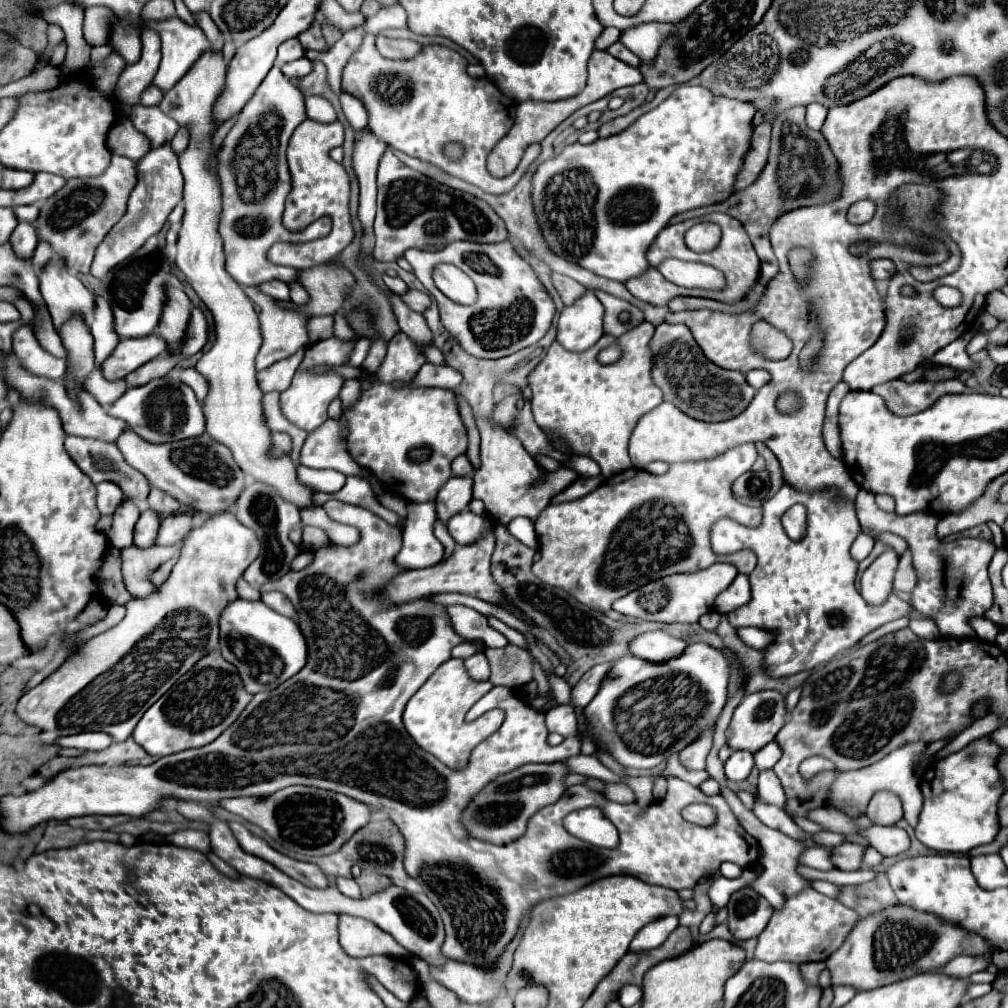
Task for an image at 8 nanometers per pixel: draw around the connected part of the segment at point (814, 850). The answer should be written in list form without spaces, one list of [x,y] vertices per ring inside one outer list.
[[[809,846],[803,850],[803,854],[799,856],[801,864],[817,868],[817,870],[831,870],[833,864],[829,860],[829,850],[823,846]]]

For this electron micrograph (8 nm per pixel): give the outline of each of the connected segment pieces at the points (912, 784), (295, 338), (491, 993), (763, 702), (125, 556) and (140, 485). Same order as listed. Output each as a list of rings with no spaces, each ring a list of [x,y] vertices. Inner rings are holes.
[[[909,742],[897,750],[893,750],[891,754],[887,754],[883,760],[859,768],[859,770],[851,770],[851,772],[837,772],[831,790],[827,794],[827,804],[835,808],[835,802],[851,802],[853,806],[857,806],[859,810],[867,808],[867,802],[871,800],[871,796],[879,790],[889,790],[893,794],[897,794],[903,802],[903,810],[905,810],[905,820],[909,822],[909,826],[915,828],[915,822],[919,820],[919,810],[923,806],[923,796],[919,790],[919,778],[913,772],[913,762],[923,754],[925,744],[923,742]]]
[[[253,286],[245,287],[244,291],[257,306],[261,306],[259,324],[261,324],[261,334],[263,334],[263,346],[259,348],[259,354],[257,354],[257,358],[255,358],[257,370],[263,370],[263,368],[275,364],[277,360],[283,360],[283,358],[295,354],[297,348],[309,344],[309,340],[307,340],[307,330],[305,330],[307,316],[297,314],[297,312],[291,312],[291,310],[283,310],[283,308],[275,306],[275,300],[273,300],[273,298],[261,294],[261,292],[259,292],[257,288],[253,288]]]
[[[531,910],[525,914],[515,938],[507,944],[507,950],[503,950],[503,954],[499,958],[495,958],[495,962],[491,962],[491,966],[479,966],[479,964],[473,964],[473,962],[451,962],[449,960],[443,968],[431,968],[431,978],[437,980],[439,984],[447,986],[449,990],[453,990],[459,998],[463,998],[469,1004],[483,1004],[483,1002],[495,998],[503,990],[503,980],[505,980],[507,972],[511,970],[513,954],[515,954],[515,950],[521,942],[521,936],[523,936],[523,930],[525,930],[527,922],[531,922]]]
[[[763,690],[755,692],[743,698],[743,702],[735,708],[735,714],[731,718],[731,724],[725,732],[727,736],[727,746],[737,752],[737,750],[747,750],[751,754],[759,752],[763,746],[773,742],[775,734],[781,730],[785,724],[785,698],[775,692],[775,690]]]
[[[151,546],[151,548],[121,548],[123,562],[123,582],[127,590],[139,598],[147,598],[147,594],[155,592],[151,582],[151,574],[157,566],[173,558],[175,548],[167,546]]]
[[[67,436],[65,438],[65,450],[69,452],[71,460],[97,484],[103,480],[111,480],[115,482],[123,494],[127,494],[127,498],[131,500],[145,500],[149,494],[149,484],[147,478],[143,478],[143,474],[139,474],[139,470],[135,470],[133,466],[127,466],[127,462],[123,462],[123,454],[119,454],[119,448],[115,444],[109,442],[101,442],[101,440],[91,440],[91,438],[77,438],[77,436]]]

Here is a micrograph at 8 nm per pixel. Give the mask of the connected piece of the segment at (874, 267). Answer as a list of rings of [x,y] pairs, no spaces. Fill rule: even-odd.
[[[877,258],[877,260],[871,260],[869,262],[869,268],[871,268],[871,274],[875,280],[887,280],[893,276],[895,272],[895,266],[891,260],[883,260],[883,258]]]

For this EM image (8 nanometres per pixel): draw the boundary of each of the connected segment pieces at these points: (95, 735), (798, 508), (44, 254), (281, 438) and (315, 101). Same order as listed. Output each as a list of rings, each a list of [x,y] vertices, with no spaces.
[[[85,732],[79,736],[59,738],[57,744],[65,746],[65,748],[79,748],[79,750],[105,750],[113,744],[113,740],[103,732]]]
[[[803,504],[791,506],[783,514],[783,526],[791,538],[795,538],[795,540],[803,538],[803,534],[805,534],[805,506]]]
[[[41,240],[41,242],[37,244],[37,248],[35,248],[35,254],[33,254],[33,266],[35,266],[35,268],[41,268],[41,266],[45,266],[51,258],[53,258],[51,246],[47,246],[47,242]]]
[[[277,432],[277,434],[273,434],[273,442],[275,442],[275,448],[273,448],[275,454],[291,452],[291,438],[289,438],[289,434]]]
[[[319,96],[307,98],[307,116],[315,122],[335,122],[337,120],[333,106],[325,98],[319,98]]]

